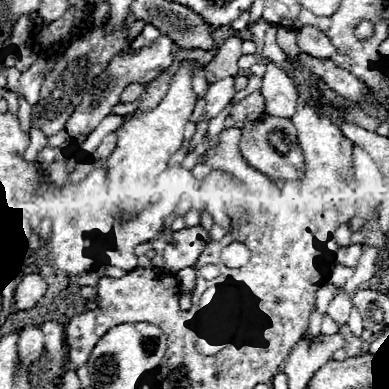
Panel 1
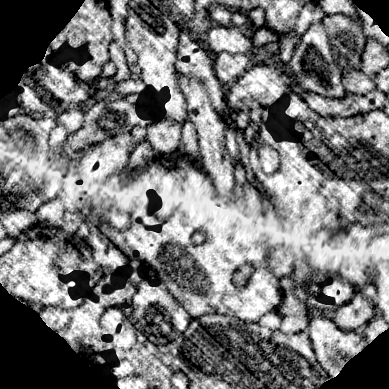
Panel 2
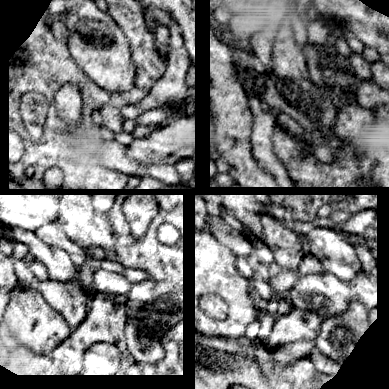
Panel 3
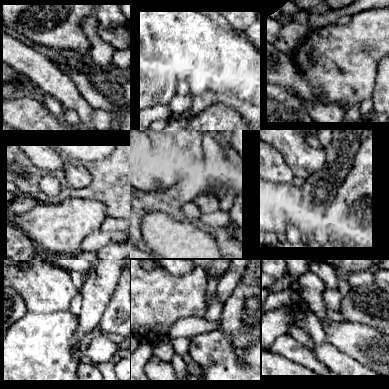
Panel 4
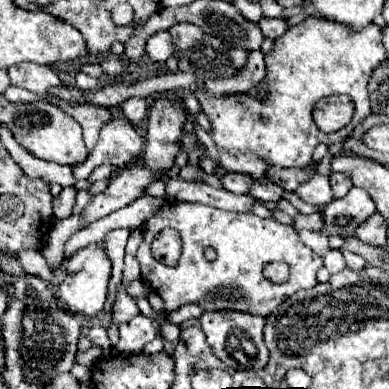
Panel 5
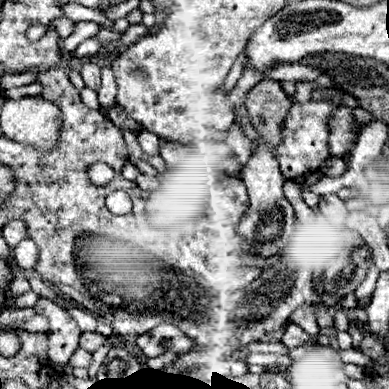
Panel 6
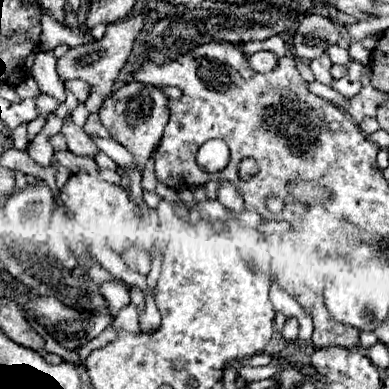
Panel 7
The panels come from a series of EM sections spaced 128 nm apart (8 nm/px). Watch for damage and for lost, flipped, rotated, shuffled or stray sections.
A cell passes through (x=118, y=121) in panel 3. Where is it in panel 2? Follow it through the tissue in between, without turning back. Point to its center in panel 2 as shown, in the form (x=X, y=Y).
(x=119, y=4)

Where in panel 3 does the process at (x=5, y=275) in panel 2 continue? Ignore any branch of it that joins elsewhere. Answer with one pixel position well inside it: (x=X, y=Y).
(x=36, y=325)

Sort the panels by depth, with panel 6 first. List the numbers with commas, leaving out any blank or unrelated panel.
6, 7, 1, 4, 3, 5, 2

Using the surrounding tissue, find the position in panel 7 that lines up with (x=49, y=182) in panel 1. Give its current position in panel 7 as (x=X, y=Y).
(x=172, y=330)

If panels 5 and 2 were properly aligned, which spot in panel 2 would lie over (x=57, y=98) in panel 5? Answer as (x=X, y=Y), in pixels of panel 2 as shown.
(x=179, y=7)

